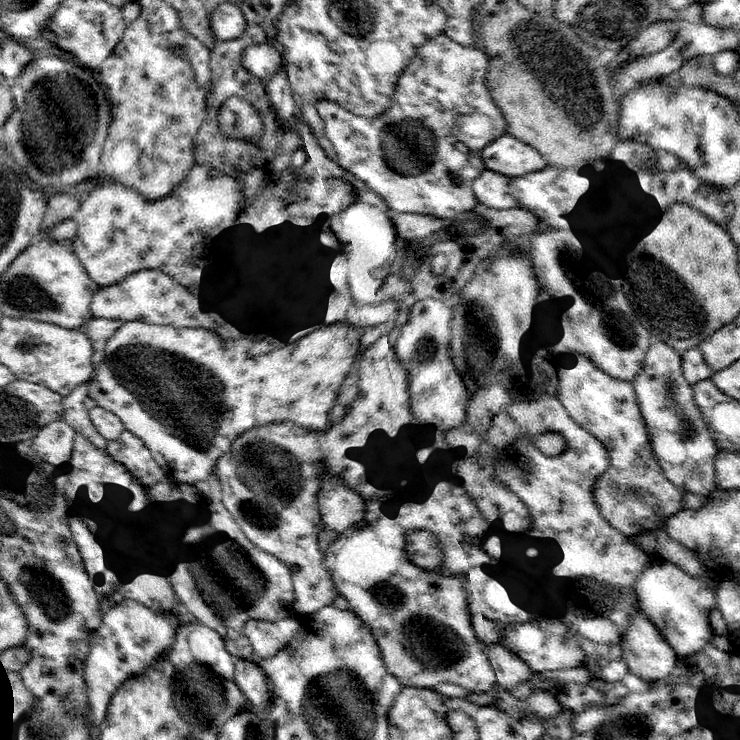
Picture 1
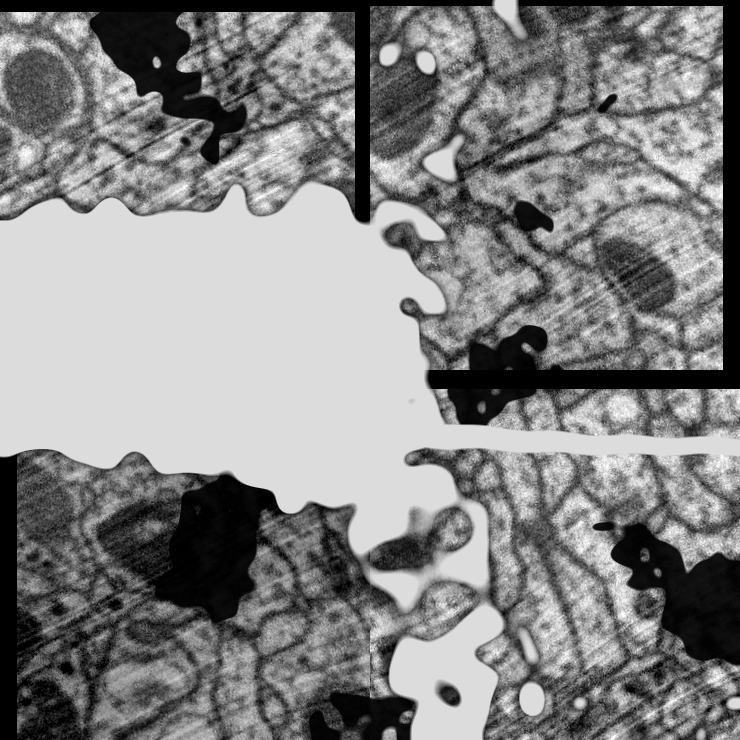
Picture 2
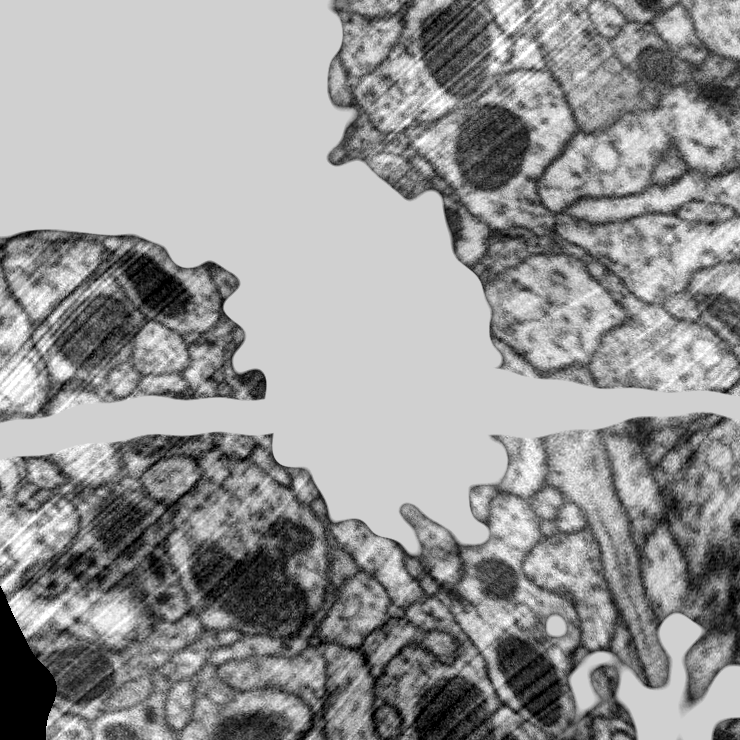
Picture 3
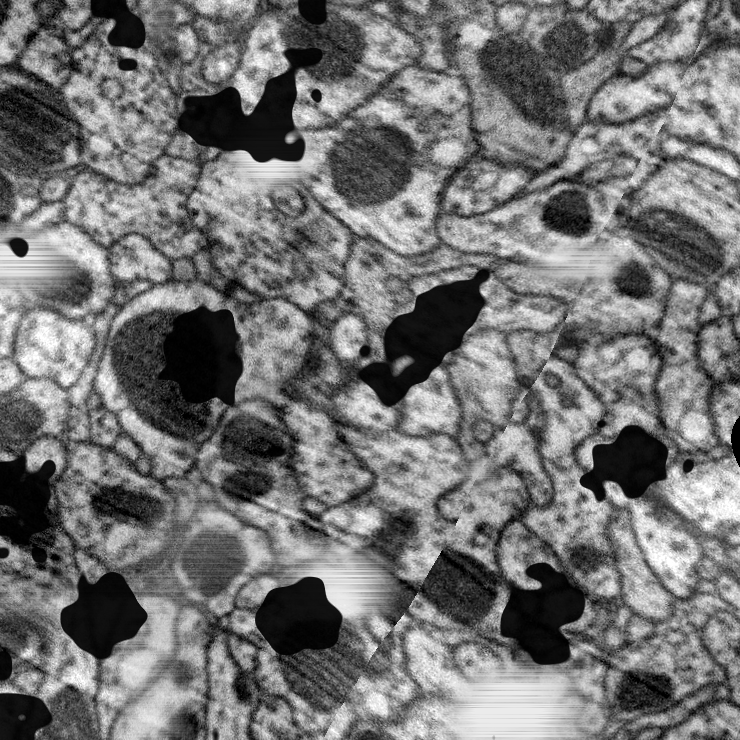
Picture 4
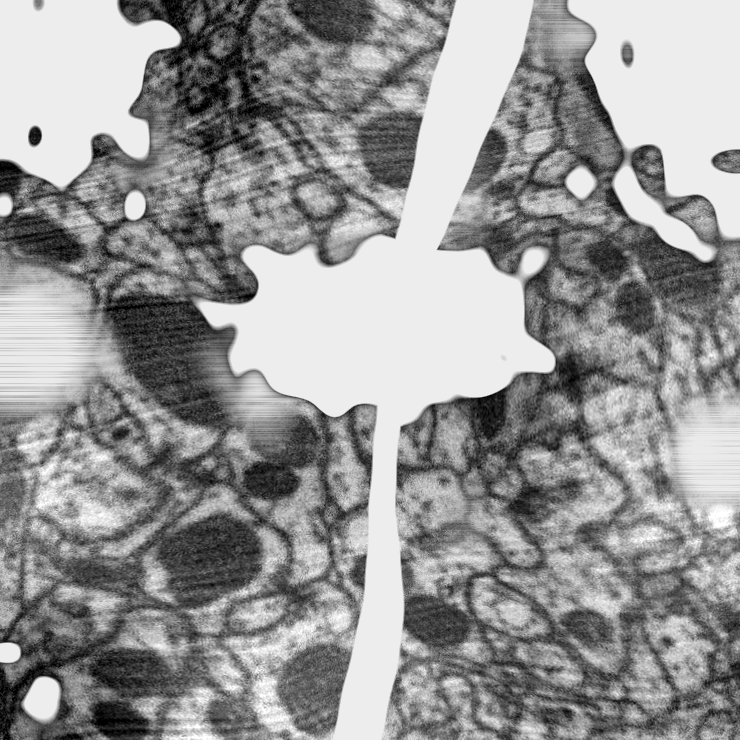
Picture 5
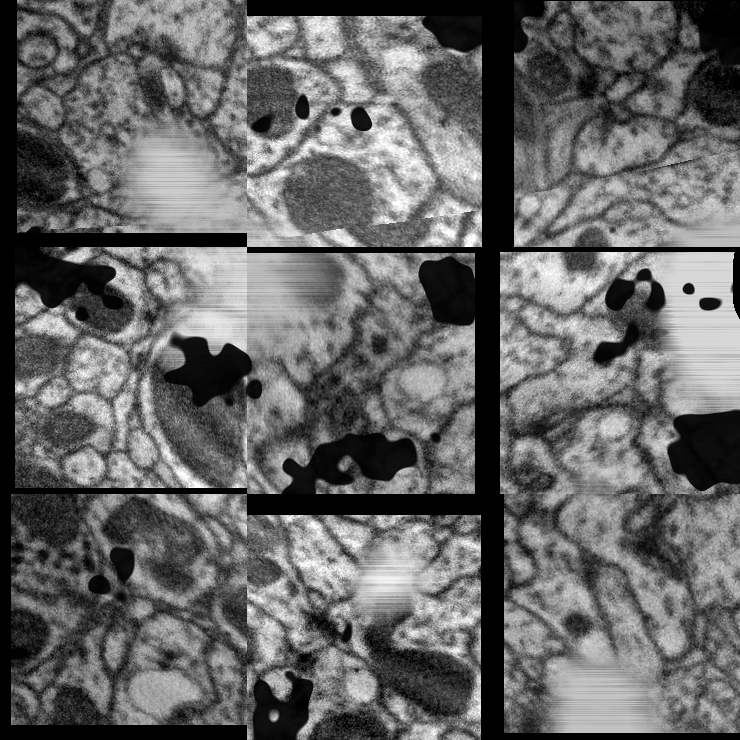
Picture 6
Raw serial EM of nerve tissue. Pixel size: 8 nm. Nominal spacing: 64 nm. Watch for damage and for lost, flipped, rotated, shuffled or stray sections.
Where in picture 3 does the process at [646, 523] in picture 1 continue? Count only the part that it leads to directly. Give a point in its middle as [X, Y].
[706, 491]

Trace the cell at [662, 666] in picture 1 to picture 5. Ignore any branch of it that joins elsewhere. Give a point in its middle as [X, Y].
[649, 688]

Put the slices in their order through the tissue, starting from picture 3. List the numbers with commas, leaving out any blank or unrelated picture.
3, 2, 6, 4, 5, 1

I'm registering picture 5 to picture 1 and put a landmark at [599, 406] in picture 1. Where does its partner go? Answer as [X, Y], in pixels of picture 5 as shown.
[623, 433]

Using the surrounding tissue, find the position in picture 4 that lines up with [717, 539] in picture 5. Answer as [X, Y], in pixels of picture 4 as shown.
[688, 448]

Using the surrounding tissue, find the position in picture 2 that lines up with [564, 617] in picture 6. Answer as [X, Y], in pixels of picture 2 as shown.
[540, 636]

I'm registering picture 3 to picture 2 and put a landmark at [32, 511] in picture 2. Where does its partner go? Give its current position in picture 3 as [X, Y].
[111, 532]

